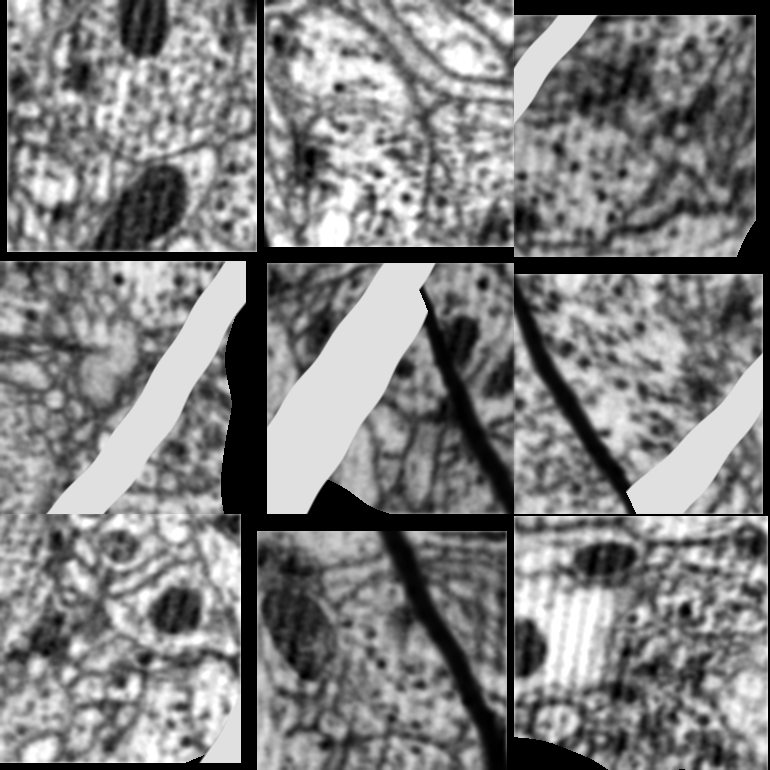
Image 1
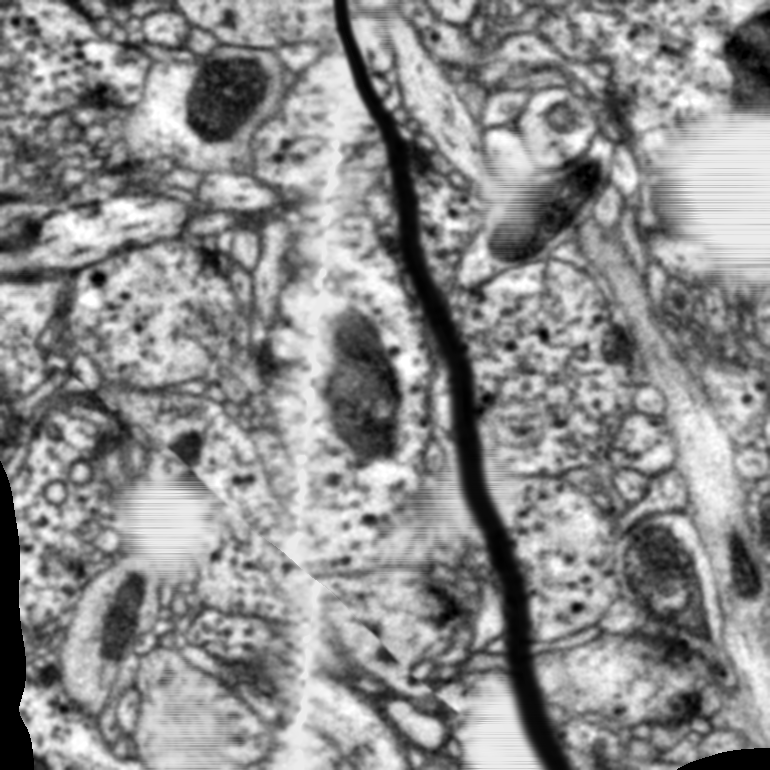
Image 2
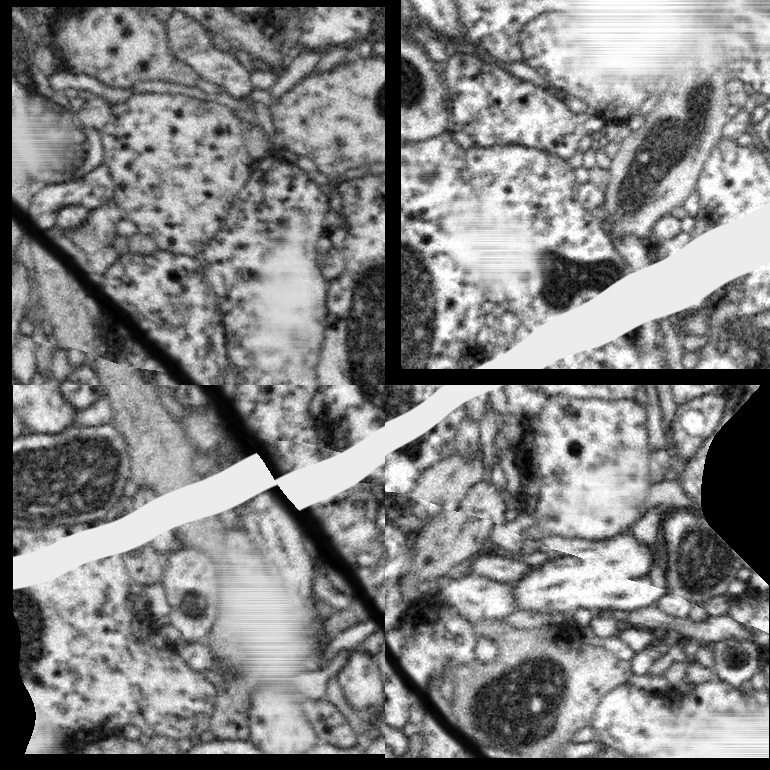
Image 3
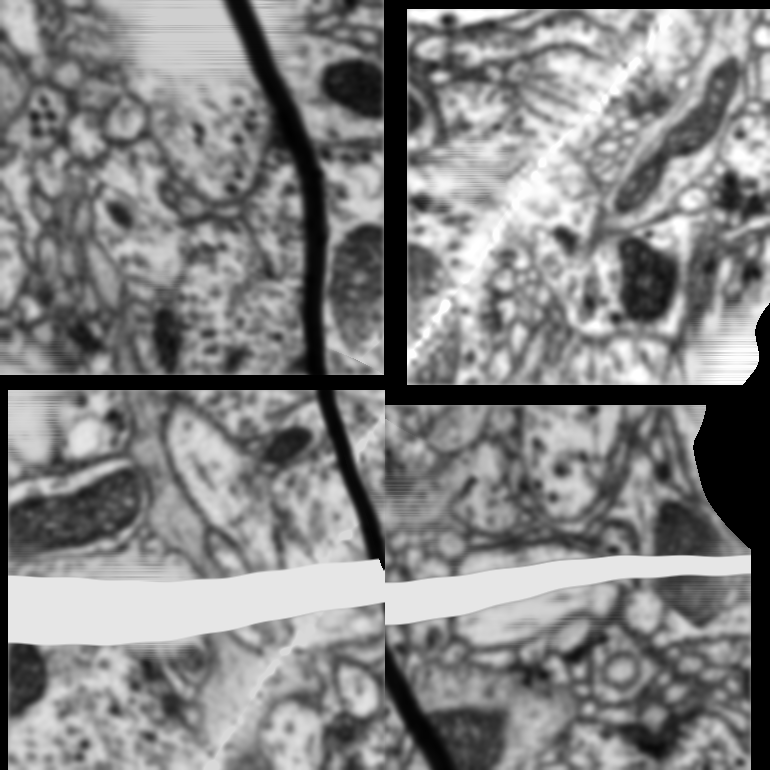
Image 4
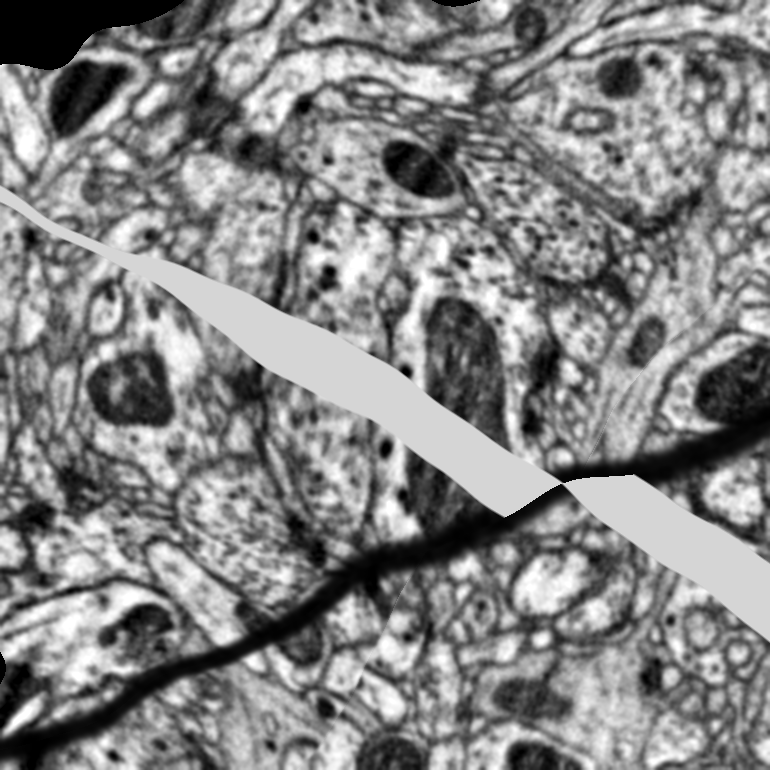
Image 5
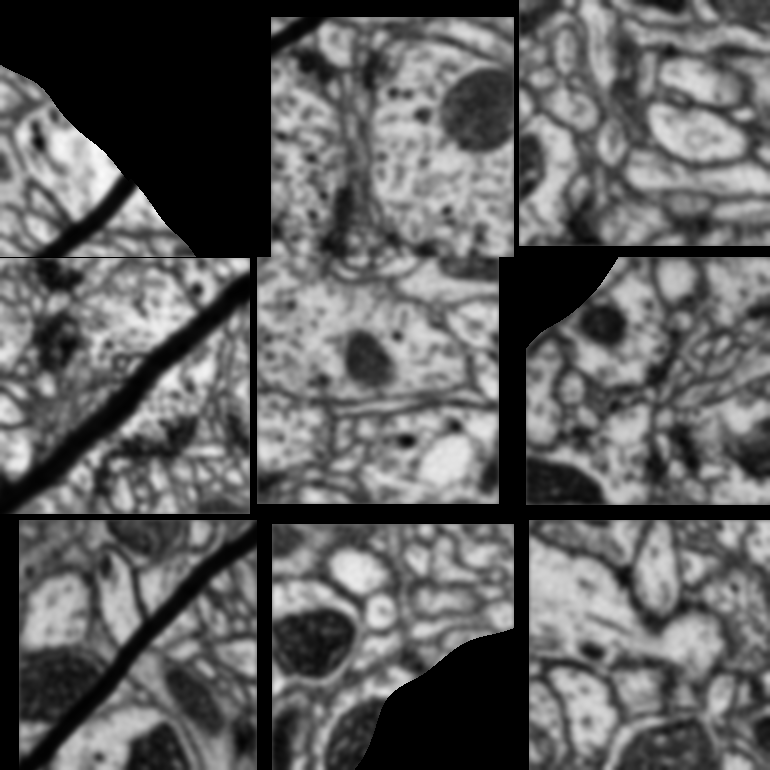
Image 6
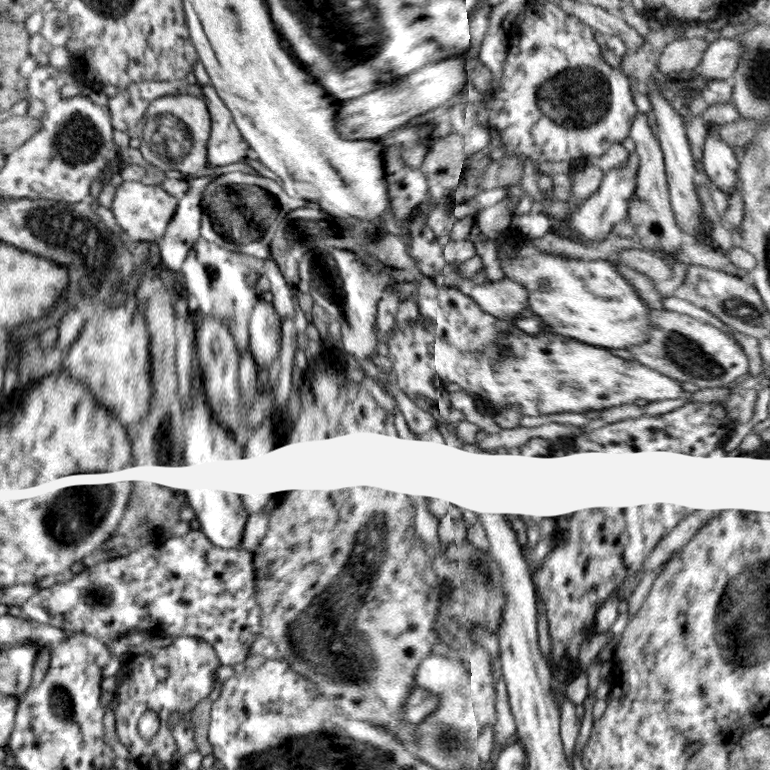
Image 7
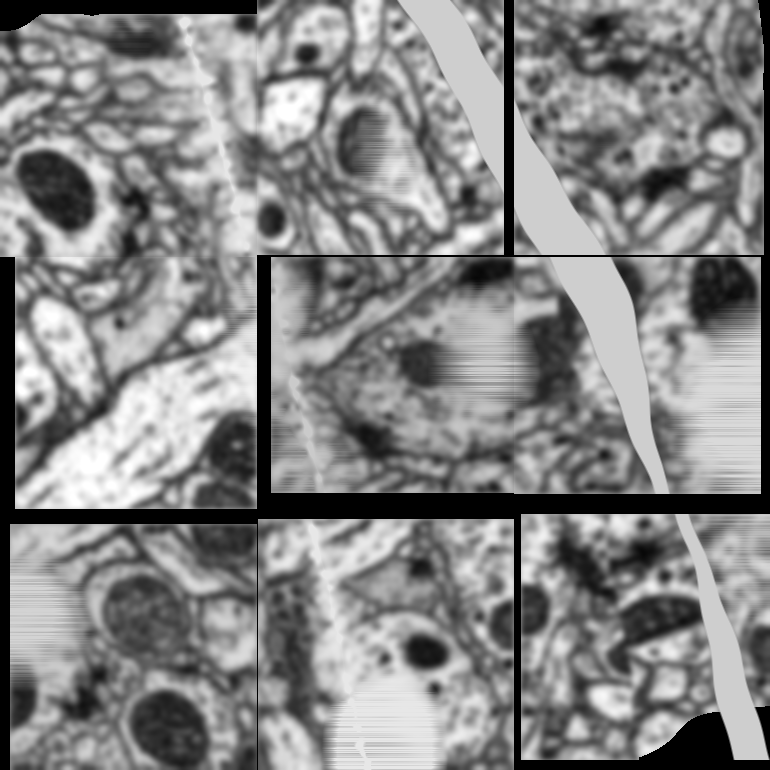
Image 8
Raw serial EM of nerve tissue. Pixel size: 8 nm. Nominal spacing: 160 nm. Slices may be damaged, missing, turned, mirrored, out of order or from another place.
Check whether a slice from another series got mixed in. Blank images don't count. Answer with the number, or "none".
none

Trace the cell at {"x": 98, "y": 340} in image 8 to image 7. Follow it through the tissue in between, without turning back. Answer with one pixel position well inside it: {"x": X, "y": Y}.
{"x": 506, "y": 172}

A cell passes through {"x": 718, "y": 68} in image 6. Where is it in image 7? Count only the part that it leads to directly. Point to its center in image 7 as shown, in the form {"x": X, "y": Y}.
{"x": 719, "y": 163}

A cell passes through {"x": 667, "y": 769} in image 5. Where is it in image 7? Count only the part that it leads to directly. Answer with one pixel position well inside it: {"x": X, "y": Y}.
{"x": 11, "y": 672}

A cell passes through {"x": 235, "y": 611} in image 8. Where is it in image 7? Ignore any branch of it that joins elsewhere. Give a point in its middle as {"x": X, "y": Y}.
{"x": 140, "y": 210}

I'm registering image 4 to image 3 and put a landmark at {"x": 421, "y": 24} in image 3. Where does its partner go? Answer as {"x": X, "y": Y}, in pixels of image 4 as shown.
{"x": 415, "y": 60}

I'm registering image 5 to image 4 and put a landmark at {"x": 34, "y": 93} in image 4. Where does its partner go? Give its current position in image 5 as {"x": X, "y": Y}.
{"x": 70, "y": 289}

